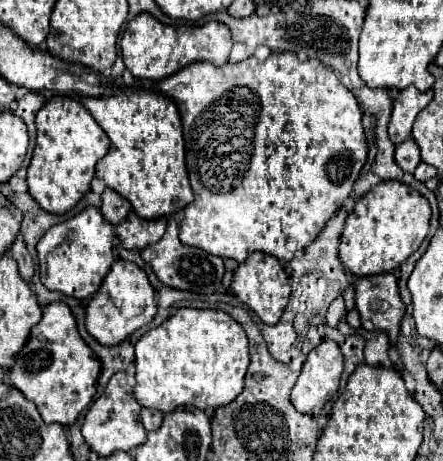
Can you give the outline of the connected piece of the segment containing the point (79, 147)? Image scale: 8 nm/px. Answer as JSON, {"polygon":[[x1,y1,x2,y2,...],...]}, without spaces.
{"polygon":[[53,95,37,113,37,145,27,169,31,197,51,213,67,213,89,191,95,165,109,151,109,137,95,123,81,101,67,95]]}

